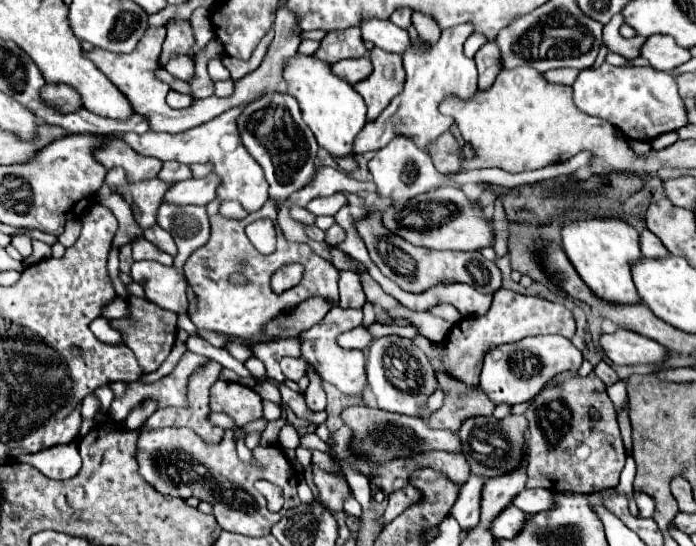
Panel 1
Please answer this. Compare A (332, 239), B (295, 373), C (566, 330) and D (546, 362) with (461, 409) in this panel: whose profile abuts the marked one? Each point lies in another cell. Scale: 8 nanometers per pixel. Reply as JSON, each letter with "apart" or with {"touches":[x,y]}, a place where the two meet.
{"A":"apart","B":"apart","C":{"touches":[457,380]},"D":{"touches":[487,396]}}

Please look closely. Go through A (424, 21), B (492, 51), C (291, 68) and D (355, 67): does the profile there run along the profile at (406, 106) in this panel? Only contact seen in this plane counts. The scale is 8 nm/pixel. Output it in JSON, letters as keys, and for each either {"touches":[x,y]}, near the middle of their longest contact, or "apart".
{"A":{"touches":[427,40]},"B":{"touches":[477,72]},"C":{"touches":[357,136]},"D":"apart"}

